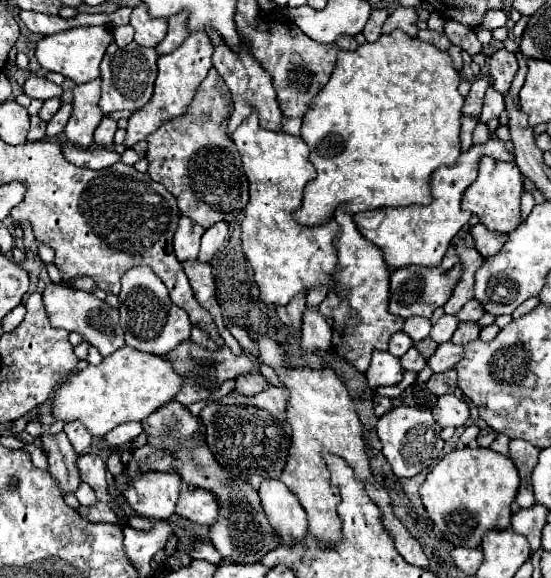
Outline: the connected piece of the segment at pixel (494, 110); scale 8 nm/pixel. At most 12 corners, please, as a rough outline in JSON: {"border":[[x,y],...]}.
{"border":[[493,87],[485,93],[481,121],[499,117],[505,109],[503,95]]}

